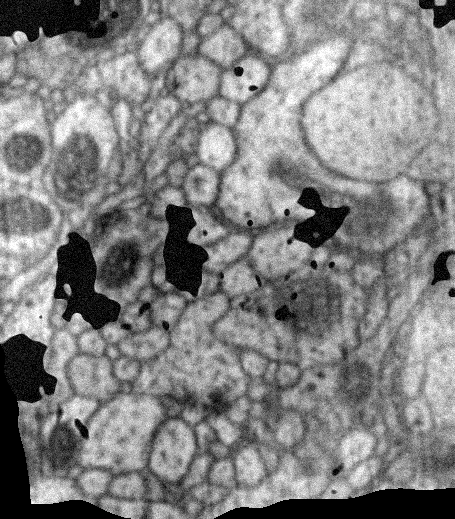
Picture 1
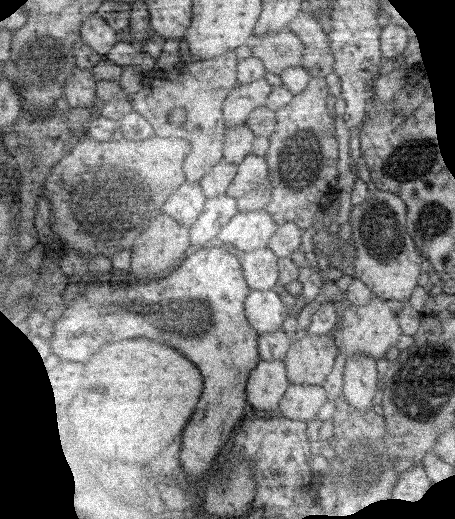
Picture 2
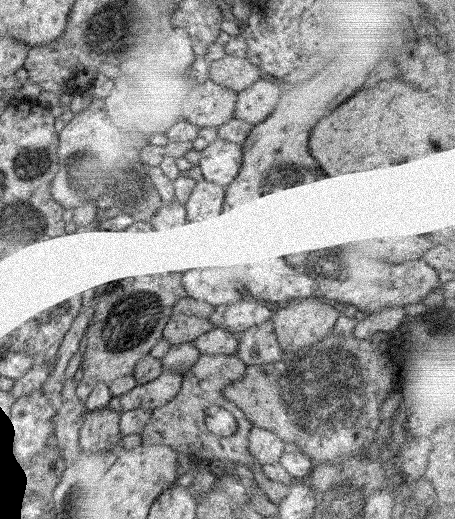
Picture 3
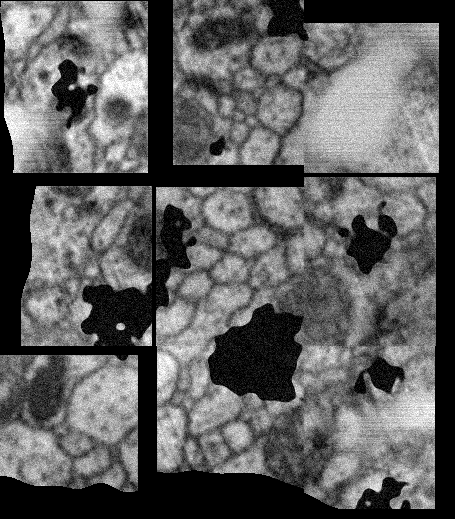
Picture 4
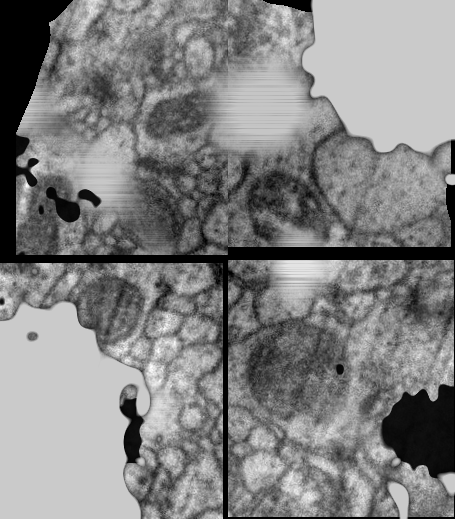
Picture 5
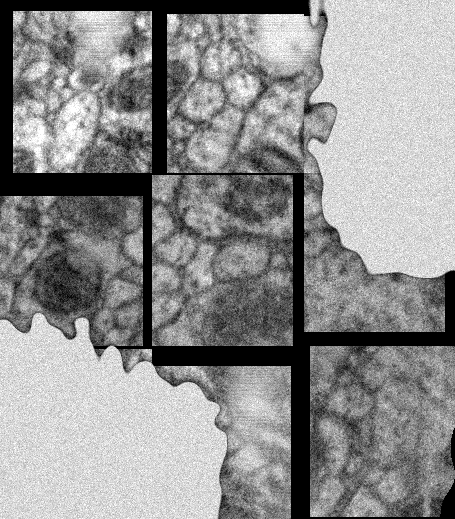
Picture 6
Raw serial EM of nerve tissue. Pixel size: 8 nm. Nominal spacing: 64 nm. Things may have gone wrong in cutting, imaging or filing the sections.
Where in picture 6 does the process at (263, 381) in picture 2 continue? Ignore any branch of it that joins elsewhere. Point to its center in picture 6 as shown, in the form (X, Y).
(242, 89)

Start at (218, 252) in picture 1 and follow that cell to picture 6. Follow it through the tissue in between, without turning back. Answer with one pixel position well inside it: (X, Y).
(179, 250)

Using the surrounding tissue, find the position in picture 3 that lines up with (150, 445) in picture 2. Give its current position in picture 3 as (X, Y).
(385, 98)

